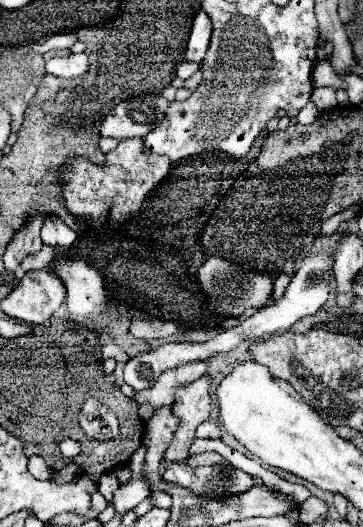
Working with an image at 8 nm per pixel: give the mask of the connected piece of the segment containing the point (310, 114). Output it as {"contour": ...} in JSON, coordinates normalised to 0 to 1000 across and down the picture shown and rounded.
{"contour":[[[851,194],[824,216],[818,216],[818,231],[824,235],[862,235],[873,228],[873,205]]]}

